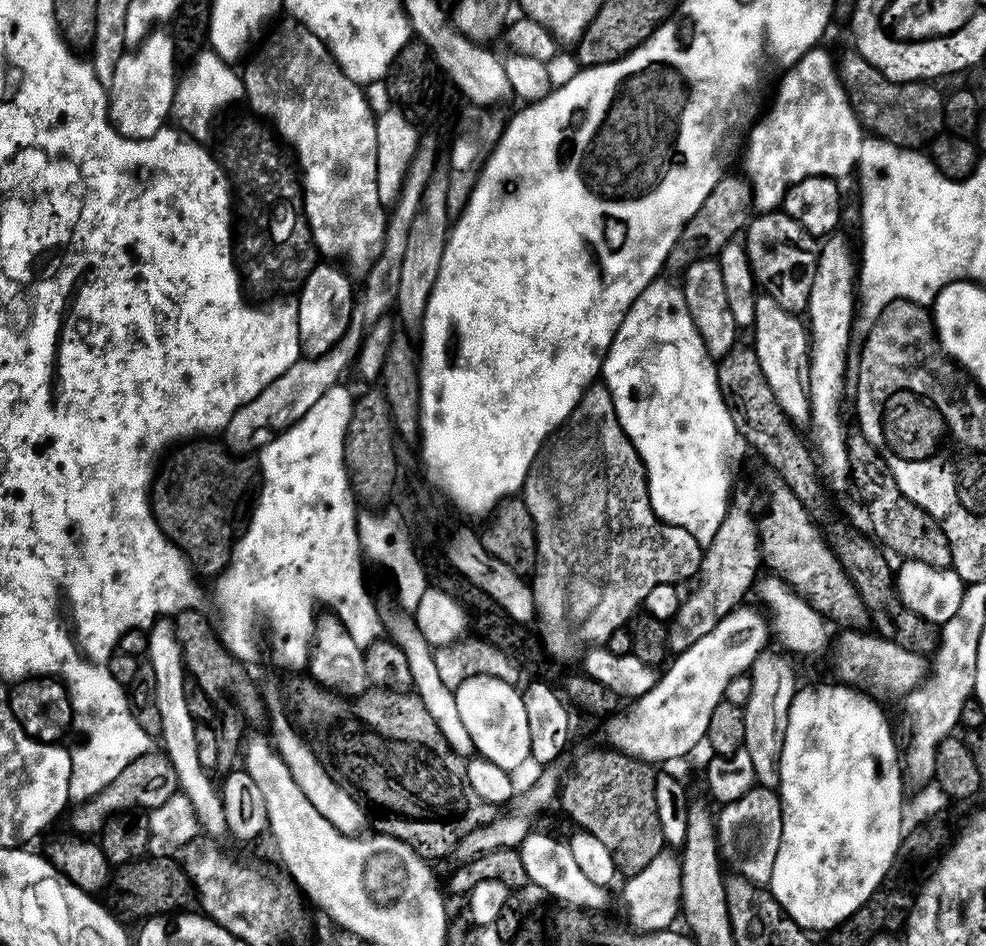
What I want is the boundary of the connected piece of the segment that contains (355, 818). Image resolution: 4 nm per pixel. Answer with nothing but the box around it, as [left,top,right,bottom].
[264,686,368,836]

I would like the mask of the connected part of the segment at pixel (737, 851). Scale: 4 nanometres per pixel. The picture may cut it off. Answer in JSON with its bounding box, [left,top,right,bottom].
[716,787,784,885]

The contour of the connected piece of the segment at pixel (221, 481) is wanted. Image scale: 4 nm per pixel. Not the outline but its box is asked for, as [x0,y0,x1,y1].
[150,438,254,578]

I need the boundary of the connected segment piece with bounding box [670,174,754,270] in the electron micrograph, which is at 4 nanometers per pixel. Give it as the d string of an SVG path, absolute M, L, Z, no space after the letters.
M729 174L722 182L718 182L718 186L714 186L714 194L702 202L702 210L698 210L698 214L694 214L694 218L684 227L684 233L672 251L671 267L685 270L698 260L719 257L722 249L733 243L739 237L736 236L739 232L741 235L747 229L754 216L752 182L740 176Z

